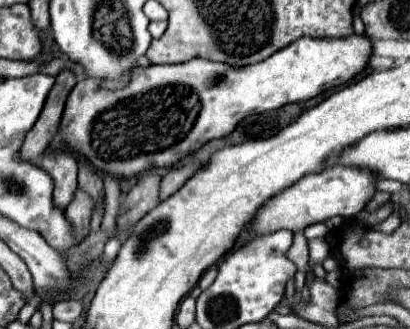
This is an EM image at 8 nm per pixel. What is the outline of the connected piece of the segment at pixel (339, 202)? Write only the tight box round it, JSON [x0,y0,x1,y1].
[248,167,376,235]

